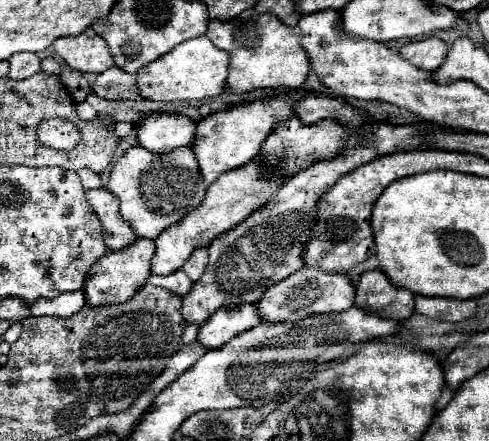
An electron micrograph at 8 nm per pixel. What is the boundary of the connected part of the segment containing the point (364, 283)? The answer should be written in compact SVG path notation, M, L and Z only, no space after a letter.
M368 270L356 286L356 306L378 312L384 318L401 321L414 312L414 294L406 288L394 288L382 270Z

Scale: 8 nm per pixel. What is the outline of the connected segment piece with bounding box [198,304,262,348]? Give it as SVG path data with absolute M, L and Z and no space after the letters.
M256 304L252 306L230 306L228 310L218 310L200 326L198 338L206 348L218 348L230 342L234 336L258 326L262 322Z

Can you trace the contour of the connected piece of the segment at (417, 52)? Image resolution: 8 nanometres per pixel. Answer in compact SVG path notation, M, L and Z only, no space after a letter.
M424 38L420 42L410 42L406 44L400 54L410 62L414 64L416 68L420 70L436 70L444 60L446 60L446 54L448 54L448 44L438 40L438 38Z

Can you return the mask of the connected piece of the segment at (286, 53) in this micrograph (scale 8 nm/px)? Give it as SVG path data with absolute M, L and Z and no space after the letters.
M252 8L240 14L240 18L232 18L230 22L212 20L206 36L214 46L230 54L228 88L236 94L258 88L294 90L300 88L310 74L308 54L304 54L304 48L300 46L300 28L284 26L274 14L260 14Z

